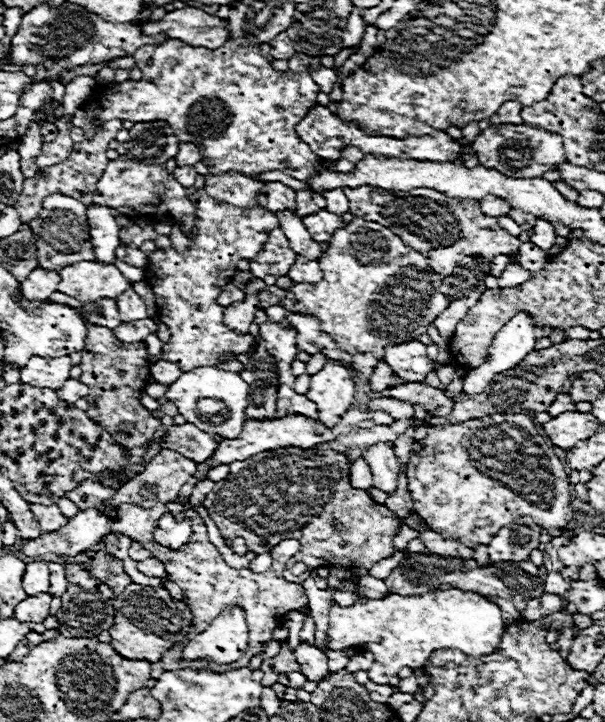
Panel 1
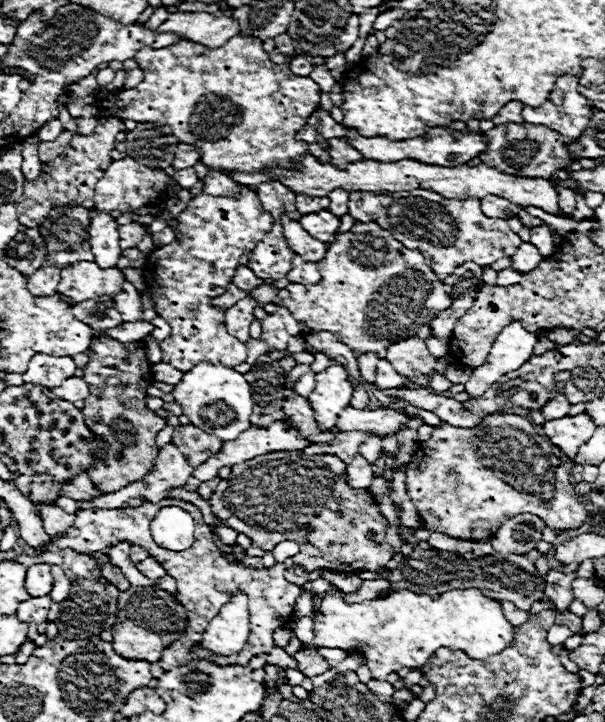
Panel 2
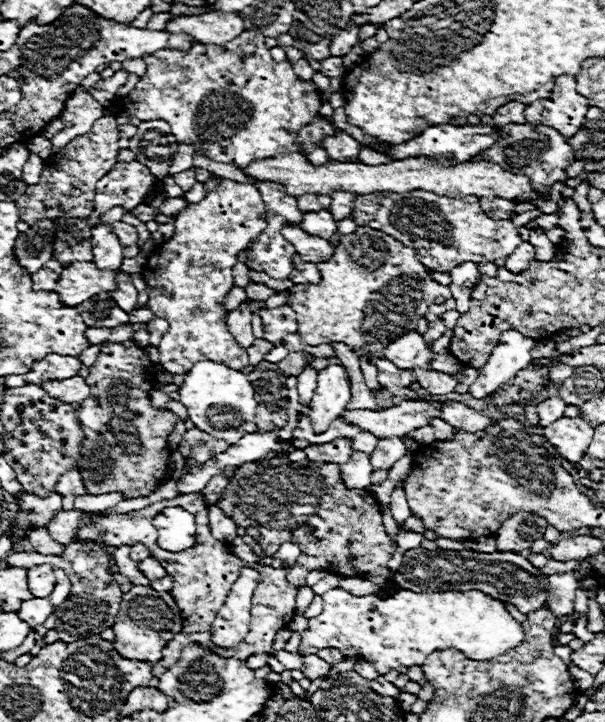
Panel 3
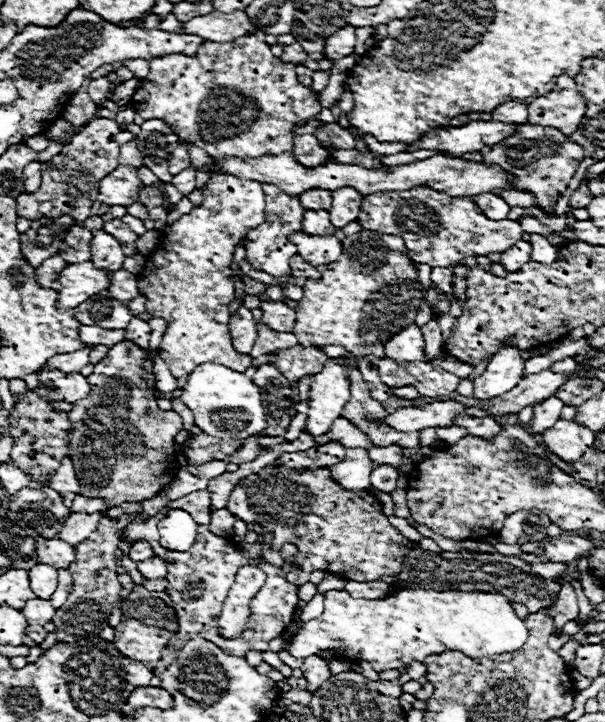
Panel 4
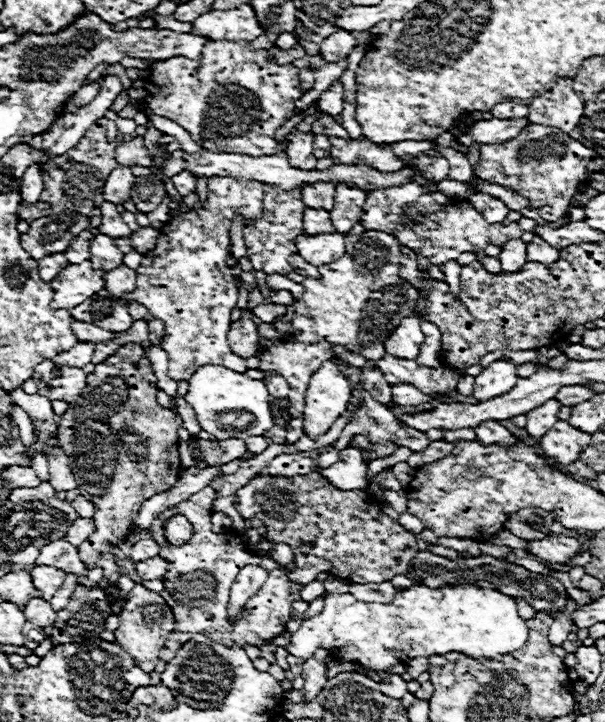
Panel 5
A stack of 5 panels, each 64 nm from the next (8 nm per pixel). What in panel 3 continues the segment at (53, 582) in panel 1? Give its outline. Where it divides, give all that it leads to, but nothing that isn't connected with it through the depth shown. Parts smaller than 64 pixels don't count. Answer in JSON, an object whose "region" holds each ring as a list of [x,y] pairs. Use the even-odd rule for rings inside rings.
{"region":[[[54,568],[54,574],[56,574],[56,586],[48,598],[50,598],[52,606],[60,606],[70,594],[70,580],[62,568]]]}

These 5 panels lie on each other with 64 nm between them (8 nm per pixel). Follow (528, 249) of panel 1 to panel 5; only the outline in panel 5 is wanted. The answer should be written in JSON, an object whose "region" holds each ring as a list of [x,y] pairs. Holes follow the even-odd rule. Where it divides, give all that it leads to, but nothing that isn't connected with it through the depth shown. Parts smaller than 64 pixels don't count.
{"region":[[[522,240],[510,242],[510,246],[504,246],[500,252],[500,264],[502,272],[516,272],[526,264],[526,244]]]}

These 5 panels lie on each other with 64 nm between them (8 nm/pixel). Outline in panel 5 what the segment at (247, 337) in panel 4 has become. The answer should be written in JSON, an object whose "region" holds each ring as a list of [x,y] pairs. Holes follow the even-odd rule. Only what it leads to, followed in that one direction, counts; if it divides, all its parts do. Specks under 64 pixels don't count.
{"region":[[[242,310],[242,318],[230,324],[230,348],[234,354],[242,354],[242,358],[250,358],[256,354],[258,346],[258,330],[248,310]]]}

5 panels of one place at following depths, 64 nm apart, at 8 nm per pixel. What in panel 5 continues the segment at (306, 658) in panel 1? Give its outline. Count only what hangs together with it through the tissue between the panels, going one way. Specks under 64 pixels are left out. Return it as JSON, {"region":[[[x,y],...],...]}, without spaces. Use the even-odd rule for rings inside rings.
{"region":[[[308,658],[304,664],[302,664],[304,672],[302,672],[302,678],[306,680],[304,684],[304,698],[310,702],[312,698],[318,696],[318,692],[324,688],[328,676],[326,676],[326,664],[316,660],[316,658]]]}

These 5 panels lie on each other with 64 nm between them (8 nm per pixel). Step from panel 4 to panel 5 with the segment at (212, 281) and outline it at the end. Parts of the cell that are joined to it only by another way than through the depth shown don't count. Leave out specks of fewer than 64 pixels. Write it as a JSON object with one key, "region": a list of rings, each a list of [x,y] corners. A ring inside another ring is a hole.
{"region":[[[214,176],[208,180],[208,198],[202,204],[202,208],[180,214],[172,218],[166,226],[160,228],[158,242],[154,250],[146,252],[142,258],[142,266],[136,270],[138,282],[134,296],[120,298],[120,302],[138,300],[142,306],[150,310],[154,318],[160,318],[164,322],[164,338],[162,338],[162,350],[168,354],[168,376],[172,380],[188,380],[198,366],[204,364],[220,364],[230,370],[242,370],[246,372],[246,358],[236,356],[230,350],[228,344],[228,330],[230,330],[230,312],[236,306],[238,300],[238,288],[234,282],[234,268],[226,264],[226,258],[230,256],[230,226],[236,216],[244,218],[244,224],[262,218],[262,202],[264,202],[264,190],[262,182],[250,182],[250,180],[238,180],[238,178],[222,178]]]}

